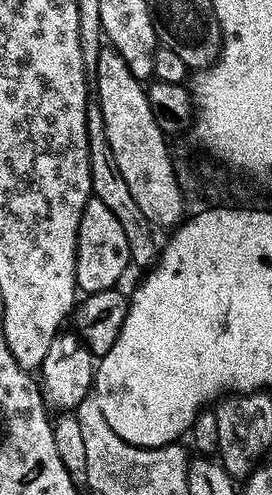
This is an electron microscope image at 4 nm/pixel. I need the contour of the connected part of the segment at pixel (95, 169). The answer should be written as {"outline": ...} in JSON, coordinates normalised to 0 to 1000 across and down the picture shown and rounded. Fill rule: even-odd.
{"outline":[[[338,208],[324,216],[324,295],[331,297],[331,370],[338,372],[338,396],[375,402],[404,426],[434,440],[434,451],[449,451],[449,467],[463,467],[463,491],[478,491],[478,529],[500,535],[515,547],[540,545],[570,535],[581,517],[581,487],[566,459],[522,434],[493,394],[478,394],[478,376],[463,370],[463,360],[449,356],[449,343],[434,337],[430,323],[419,321],[419,305],[404,301],[404,281],[390,273],[390,248],[375,236],[364,210]]]}

